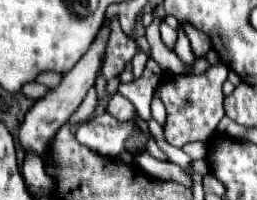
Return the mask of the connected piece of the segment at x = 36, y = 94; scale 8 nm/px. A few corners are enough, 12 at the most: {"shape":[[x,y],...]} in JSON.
{"shape":[[37,81],[25,83],[21,91],[25,97],[41,99],[49,87]]}

